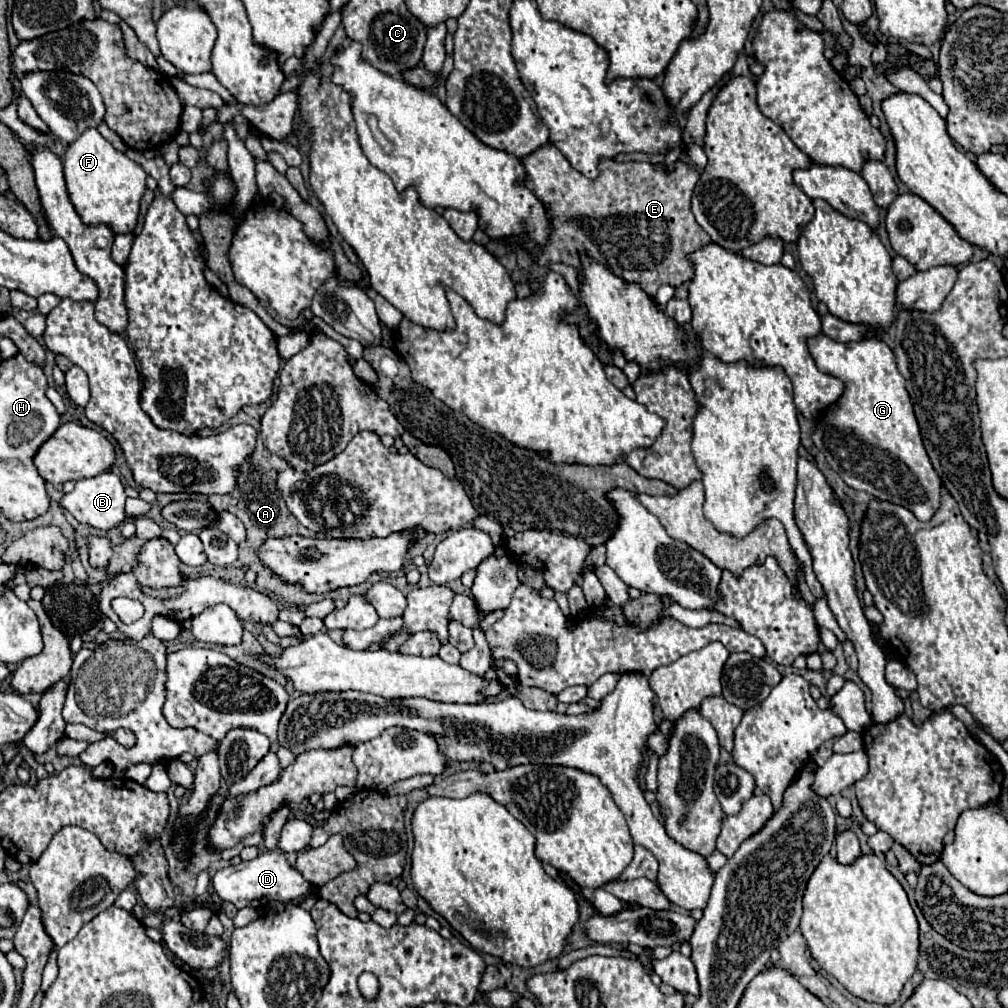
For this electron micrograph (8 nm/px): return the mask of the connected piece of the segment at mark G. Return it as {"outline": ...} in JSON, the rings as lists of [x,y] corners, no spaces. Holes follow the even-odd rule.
{"outline":[[[826,335],[808,339],[808,345],[816,367],[822,373],[842,379],[846,385],[840,401],[816,421],[814,445],[852,489],[906,507],[916,519],[930,521],[940,507],[942,479],[924,449],[912,401],[904,377],[896,369],[892,349],[882,339],[838,345]],[[854,435],[860,441],[854,441]]]}

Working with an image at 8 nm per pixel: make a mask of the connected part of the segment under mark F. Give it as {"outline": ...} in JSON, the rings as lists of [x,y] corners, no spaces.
{"outline":[[[86,129],[78,141],[70,143],[64,157],[64,177],[70,201],[84,225],[108,225],[114,235],[132,233],[140,213],[140,199],[146,191],[146,171],[142,165],[116,151],[98,129]]]}

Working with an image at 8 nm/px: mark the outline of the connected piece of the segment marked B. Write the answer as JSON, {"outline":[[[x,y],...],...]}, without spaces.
{"outline":[[[106,471],[98,477],[76,481],[74,491],[66,493],[62,497],[62,507],[66,511],[70,511],[78,519],[78,523],[86,523],[100,531],[110,531],[128,519],[128,515],[124,511],[124,501],[126,501],[126,493],[124,493],[120,477],[114,475],[112,471]]]}

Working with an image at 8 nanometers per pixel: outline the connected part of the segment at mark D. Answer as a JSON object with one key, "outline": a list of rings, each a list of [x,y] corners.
{"outline":[[[278,849],[262,851],[252,861],[242,861],[240,865],[230,865],[216,871],[216,875],[212,877],[212,885],[222,901],[234,903],[238,909],[258,909],[268,905],[270,901],[292,901],[306,895],[312,889],[312,885],[286,861],[286,855]]]}

